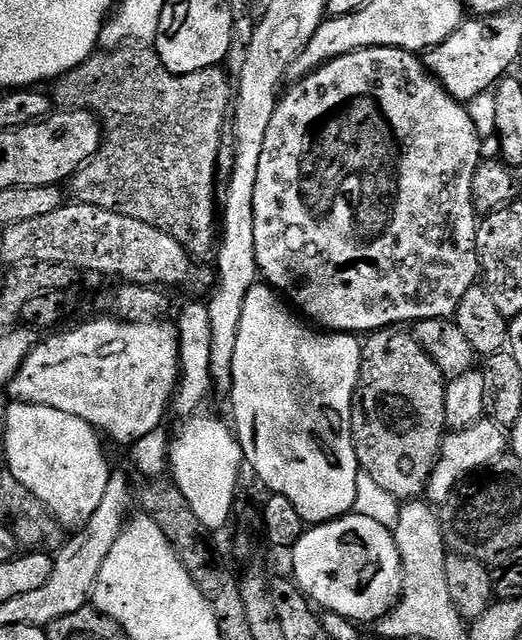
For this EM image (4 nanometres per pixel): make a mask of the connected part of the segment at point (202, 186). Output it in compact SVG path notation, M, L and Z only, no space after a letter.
M128 45L118 47L116 51L103 51L90 55L80 67L73 69L62 79L54 84L53 98L60 108L74 109L77 111L89 111L98 117L103 128L103 143L99 151L76 175L69 180L69 191L76 200L89 205L97 205L101 209L109 209L113 213L121 213L125 217L133 217L137 221L145 221L173 237L185 250L190 251L192 256L212 254L217 243L217 205L215 209L215 179L219 172L219 149L225 141L223 125L228 124L229 110L233 105L233 83L228 78L222 66L210 67L197 73L188 75L175 75L161 61L161 57L151 45Z

